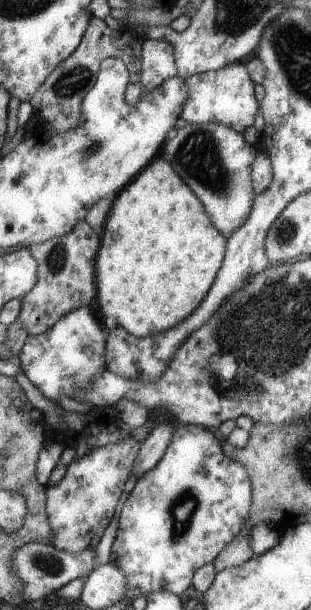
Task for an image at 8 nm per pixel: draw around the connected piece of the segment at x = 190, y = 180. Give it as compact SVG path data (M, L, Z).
M212 122L205 124L197 123L187 123L184 128L180 128L176 131L176 134L172 137L170 141L167 141L163 149L163 157L167 159L167 162L171 164L173 170L183 179L183 182L186 182L189 185L189 188L195 193L197 198L200 198L200 201L203 203L206 216L209 216L213 226L226 238L227 241L230 240L230 237L242 226L242 224L247 220L247 217L250 216L251 209L254 208L254 202L256 198L256 193L254 190L254 183L252 178L252 166L255 166L256 157L259 155L259 150L255 148L245 138L244 133L236 131L232 126L226 125L222 122Z

